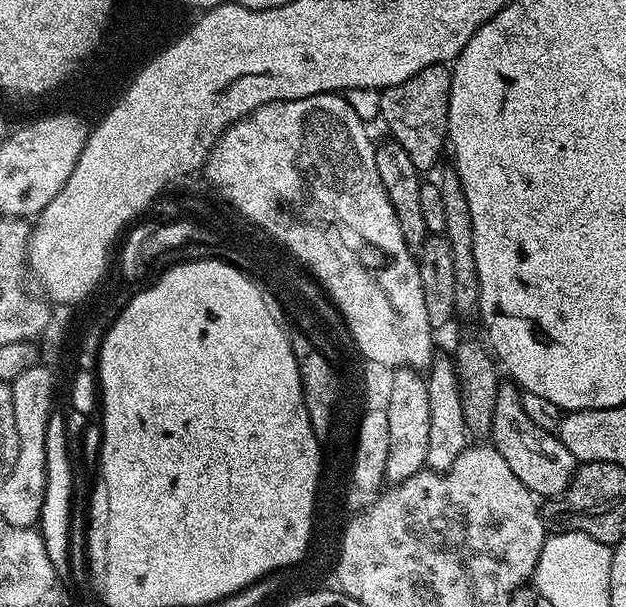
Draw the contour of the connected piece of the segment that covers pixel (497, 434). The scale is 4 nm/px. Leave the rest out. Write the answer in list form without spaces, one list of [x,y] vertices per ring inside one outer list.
[[[511,381],[501,382],[498,397],[494,401],[494,417],[492,418],[491,446],[495,447],[502,457],[506,457],[506,465],[510,465],[514,477],[526,485],[533,495],[543,497],[559,497],[567,492],[572,476],[575,475],[578,460],[562,445],[562,441],[553,432],[542,429],[526,417],[526,409],[522,409],[521,388]]]

